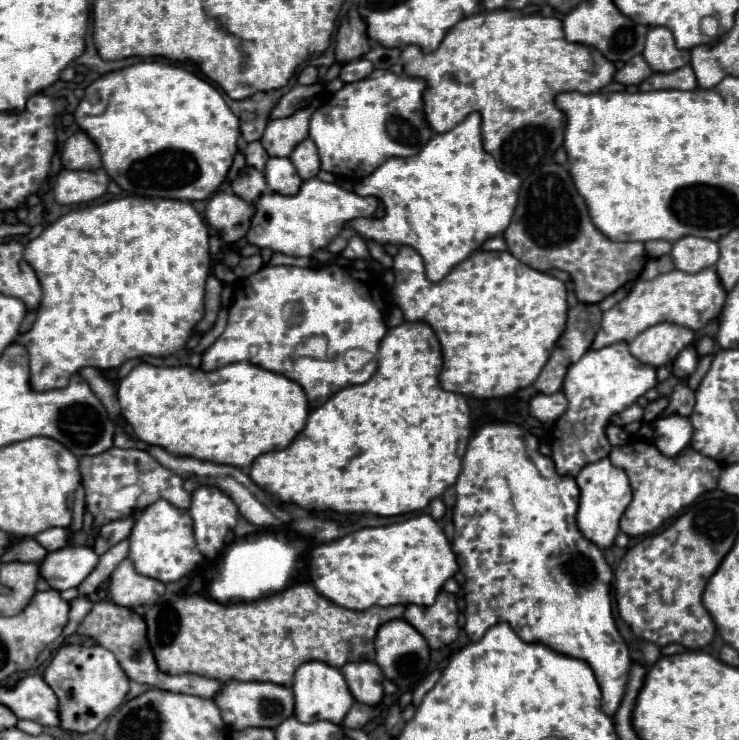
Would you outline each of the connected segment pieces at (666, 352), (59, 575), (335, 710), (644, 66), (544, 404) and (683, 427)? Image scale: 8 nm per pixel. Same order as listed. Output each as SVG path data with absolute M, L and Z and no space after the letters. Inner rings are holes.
M656 324L642 334L638 334L630 342L630 352L640 362L650 366L668 366L674 362L678 352L692 344L696 334L690 328L678 326L678 324Z
M68 546L50 552L40 564L40 574L50 588L68 590L76 588L96 566L100 556L90 546Z
M304 662L294 676L294 698L296 698L296 712L294 716L300 722L314 722L314 720L332 720L334 724L340 724L346 716L346 712L352 708L354 698L348 692L348 686L344 682L344 676L338 668L332 668L324 662Z
M634 56L628 64L624 64L624 66L616 72L614 80L620 82L620 84L640 84L640 82L642 82L644 78L648 78L650 74L652 74L652 70L650 70L648 62L646 62L642 56Z
M562 392L556 394L536 394L530 400L530 414L536 416L540 422L554 424L568 408L568 400Z
M670 414L652 420L650 426L654 428L654 444L660 448L660 452L664 452L664 456L676 456L676 452L690 446L692 424L688 418Z

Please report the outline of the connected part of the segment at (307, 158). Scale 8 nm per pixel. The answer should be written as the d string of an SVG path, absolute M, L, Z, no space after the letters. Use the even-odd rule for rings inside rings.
M306 138L304 142L300 142L294 152L290 154L290 160L292 164L296 166L298 174L302 180L310 180L310 178L316 178L316 174L320 172L320 156L318 156L318 148L316 144Z

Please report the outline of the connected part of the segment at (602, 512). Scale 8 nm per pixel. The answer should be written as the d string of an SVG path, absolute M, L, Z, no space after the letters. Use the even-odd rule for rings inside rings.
M608 458L586 464L580 474L576 476L576 484L580 488L580 508L576 514L580 532L594 542L600 550L606 550L614 544L614 538L618 536L618 522L626 510L626 506L632 502L632 490L628 484L628 476L622 468L612 466Z

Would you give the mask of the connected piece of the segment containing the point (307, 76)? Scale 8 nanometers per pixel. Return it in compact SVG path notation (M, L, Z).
M306 66L306 68L300 72L298 82L300 82L300 84L314 84L314 82L318 82L318 68L316 68L316 66Z

